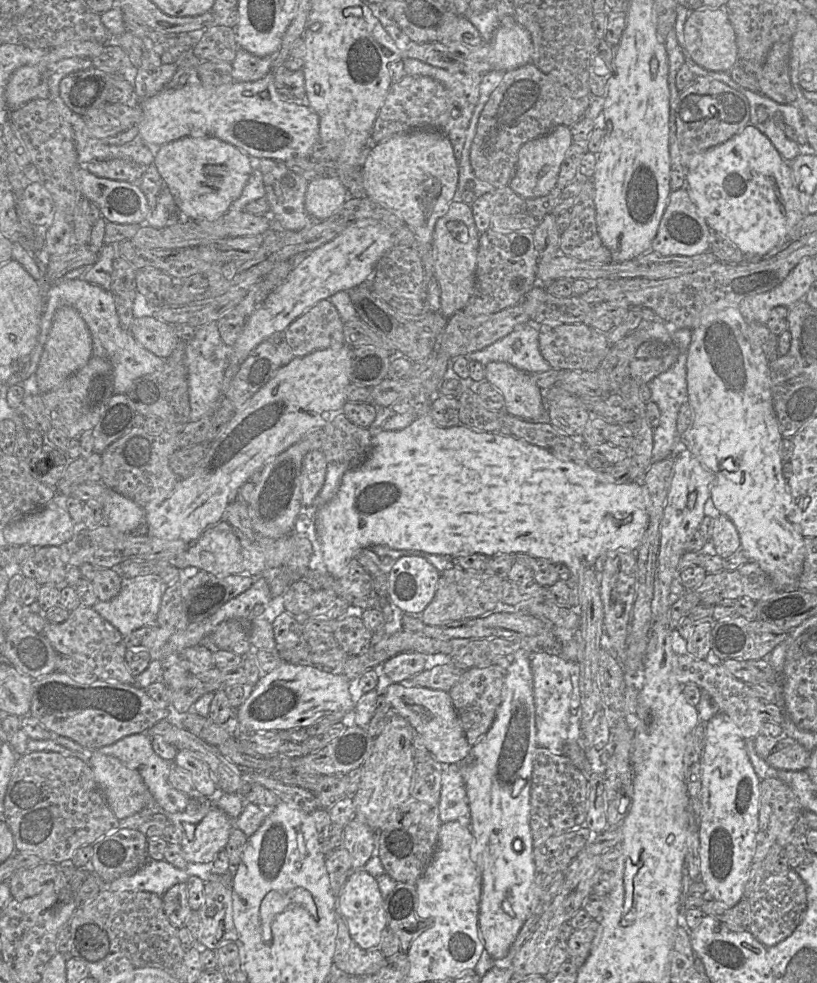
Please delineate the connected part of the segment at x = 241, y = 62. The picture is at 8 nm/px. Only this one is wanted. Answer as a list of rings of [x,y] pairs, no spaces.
[[[238,48],[232,62],[232,76],[237,82],[253,82],[265,77],[272,71],[272,57],[258,57]]]

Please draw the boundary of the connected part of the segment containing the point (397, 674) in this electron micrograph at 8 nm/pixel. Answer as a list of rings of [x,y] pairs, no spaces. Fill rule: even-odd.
[[[418,652],[399,653],[381,665],[380,673],[385,681],[400,683],[426,668],[427,655]]]

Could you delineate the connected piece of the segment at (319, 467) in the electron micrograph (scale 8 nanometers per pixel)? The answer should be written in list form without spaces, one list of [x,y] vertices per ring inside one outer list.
[[[310,450],[304,455],[300,474],[303,507],[314,510],[315,500],[325,482],[327,465],[322,450]]]

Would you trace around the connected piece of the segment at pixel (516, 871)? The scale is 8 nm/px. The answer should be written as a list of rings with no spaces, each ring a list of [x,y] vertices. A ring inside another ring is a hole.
[[[519,650],[515,652],[513,655],[506,655],[511,664],[505,674],[503,690],[501,695],[501,703],[498,706],[495,719],[487,733],[471,747],[469,755],[464,760],[459,762],[461,764],[461,772],[465,781],[468,802],[471,811],[470,829],[473,834],[473,845],[471,848],[472,858],[478,866],[478,868],[480,869],[482,879],[482,893],[479,908],[480,935],[485,950],[493,959],[503,959],[506,957],[521,927],[530,915],[529,908],[531,903],[531,887],[537,874],[533,857],[533,838],[530,828],[530,796],[532,784],[532,771],[534,752],[538,747],[536,741],[535,703],[533,694],[533,675],[530,664],[530,656],[531,654],[525,652],[524,650]]]

